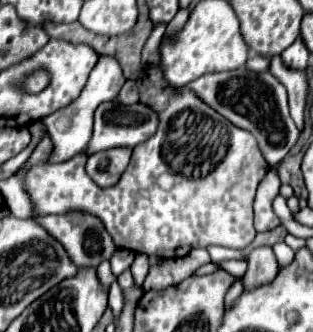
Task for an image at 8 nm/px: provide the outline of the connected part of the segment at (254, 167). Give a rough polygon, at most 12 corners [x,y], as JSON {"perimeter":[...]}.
{"perimeter":[[161,70],[159,130],[115,186],[85,150],[29,170],[39,216],[101,218],[117,248],[177,258],[255,238],[257,140]]}

